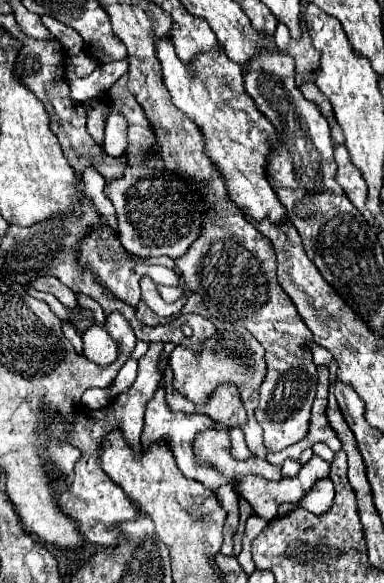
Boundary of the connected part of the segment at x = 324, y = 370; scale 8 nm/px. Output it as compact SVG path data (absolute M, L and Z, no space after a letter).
M318 367L318 393L316 393L316 399L314 399L314 407L312 407L312 419L310 419L310 431L308 435L286 447L284 451L280 453L268 453L270 457L270 463L278 465L278 463L284 463L284 459L292 457L292 459L298 459L300 453L316 443L326 443L334 453L340 451L340 441L336 437L336 433L330 429L328 421L326 421L326 401L328 401L328 367Z

